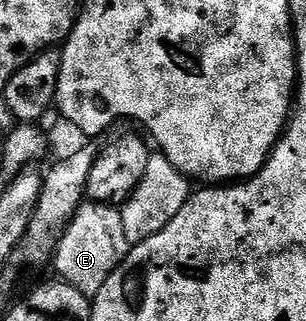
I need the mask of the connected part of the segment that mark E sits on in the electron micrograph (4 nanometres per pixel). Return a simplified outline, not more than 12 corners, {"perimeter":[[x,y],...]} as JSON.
{"perimeter":[[85,201],[54,256],[61,280],[94,297],[130,244],[110,203]]}

